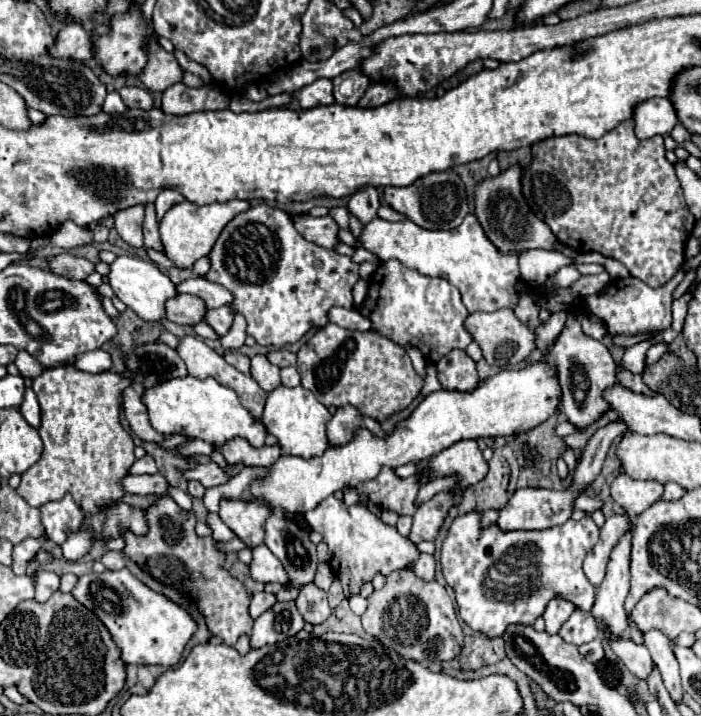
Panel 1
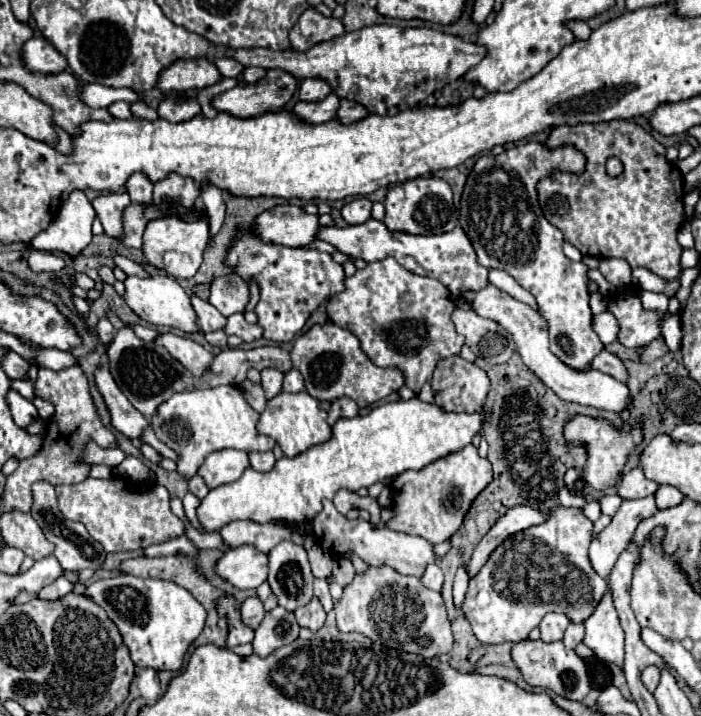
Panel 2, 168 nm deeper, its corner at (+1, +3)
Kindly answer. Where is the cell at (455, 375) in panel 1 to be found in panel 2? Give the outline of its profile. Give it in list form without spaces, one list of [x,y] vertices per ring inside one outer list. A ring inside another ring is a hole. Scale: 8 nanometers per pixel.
[[[461,357],[441,361],[433,375],[435,405],[447,413],[479,413],[489,393],[487,373]]]

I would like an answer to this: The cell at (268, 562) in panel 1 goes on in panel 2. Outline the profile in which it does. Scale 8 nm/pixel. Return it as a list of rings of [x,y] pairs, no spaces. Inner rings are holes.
[[[251,545],[229,549],[215,563],[215,573],[235,589],[257,589],[267,579],[267,555]]]

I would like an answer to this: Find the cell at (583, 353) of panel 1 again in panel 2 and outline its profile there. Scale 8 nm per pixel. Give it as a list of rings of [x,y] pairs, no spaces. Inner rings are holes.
[[[527,141],[501,155],[479,157],[463,189],[459,227],[473,241],[477,261],[483,267],[507,271],[521,287],[531,291],[547,323],[551,353],[567,365],[587,371],[589,361],[603,351],[603,343],[591,327],[589,267],[565,257],[561,251],[563,235],[541,215],[537,199],[537,181],[555,171],[581,175],[585,171],[585,155],[573,145],[549,149],[545,143]]]

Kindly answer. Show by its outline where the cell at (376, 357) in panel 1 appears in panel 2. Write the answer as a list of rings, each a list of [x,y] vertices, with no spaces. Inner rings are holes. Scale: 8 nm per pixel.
[[[329,321],[325,325],[313,325],[295,341],[291,351],[291,363],[303,375],[307,393],[319,401],[349,397],[359,407],[369,407],[385,395],[403,387],[401,371],[375,367],[361,351],[355,335]]]

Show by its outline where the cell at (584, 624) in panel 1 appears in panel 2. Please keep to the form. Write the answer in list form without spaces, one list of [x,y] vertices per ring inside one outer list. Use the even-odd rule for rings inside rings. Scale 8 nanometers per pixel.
[[[571,623],[565,631],[565,637],[563,637],[563,643],[567,649],[575,649],[585,637],[585,627],[583,625],[577,625],[577,623]]]

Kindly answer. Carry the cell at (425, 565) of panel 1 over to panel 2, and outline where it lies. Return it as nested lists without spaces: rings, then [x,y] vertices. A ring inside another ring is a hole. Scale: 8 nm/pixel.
[[[429,565],[421,581],[423,581],[423,585],[427,589],[441,593],[441,587],[443,587],[443,571],[439,569],[439,565]]]

